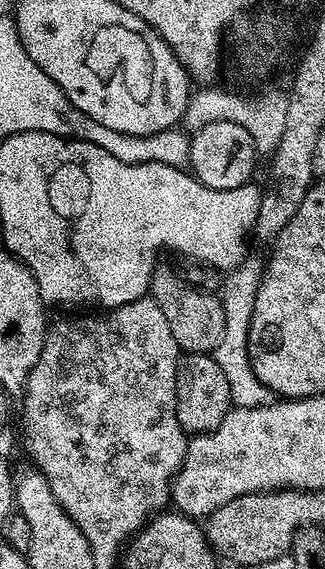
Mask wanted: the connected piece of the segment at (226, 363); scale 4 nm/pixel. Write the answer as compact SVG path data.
M247 258L238 268L232 269L224 277L223 287L219 292L225 325L223 326L223 338L219 338L219 346L213 348L211 355L215 362L219 362L219 370L223 370L227 378L227 386L231 386L233 404L238 408L258 408L264 404L274 403L275 400L275 393L267 386L263 386L259 378L255 378L255 370L251 366L249 357L251 314L255 310L255 294L261 285L262 271L262 261Z

